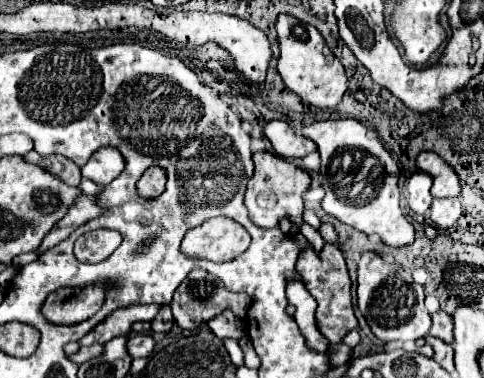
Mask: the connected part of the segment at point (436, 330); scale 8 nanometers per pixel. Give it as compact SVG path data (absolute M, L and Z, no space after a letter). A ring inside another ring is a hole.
M443 311L436 312L431 317L432 325L430 334L432 334L432 336L438 336L438 338L444 340L445 343L452 344L454 340L452 317Z

